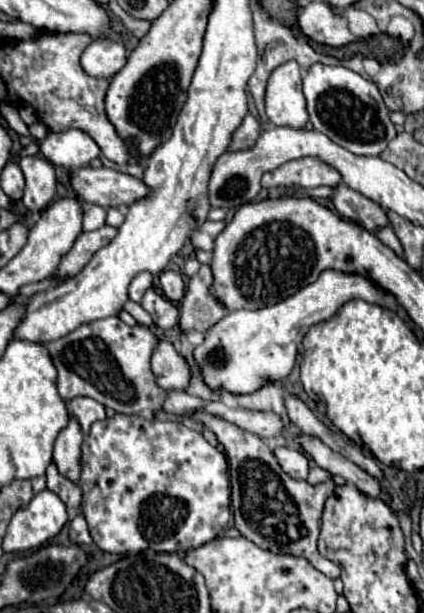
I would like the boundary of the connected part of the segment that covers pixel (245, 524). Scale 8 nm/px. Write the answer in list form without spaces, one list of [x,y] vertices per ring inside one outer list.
[[[198,413],[194,415],[194,419],[204,423],[216,435],[218,443],[224,447],[228,469],[230,469],[228,471],[230,483],[232,483],[234,527],[242,533],[242,537],[250,539],[252,543],[256,543],[258,547],[270,553],[288,553],[288,555],[306,557],[314,569],[318,569],[330,579],[338,579],[340,567],[324,559],[316,549],[316,541],[320,533],[320,515],[326,499],[334,493],[336,483],[328,479],[312,487],[306,481],[292,479],[280,469],[272,449],[256,435],[250,435],[248,431],[242,431],[232,423],[226,423],[224,419],[218,419],[214,415]]]

